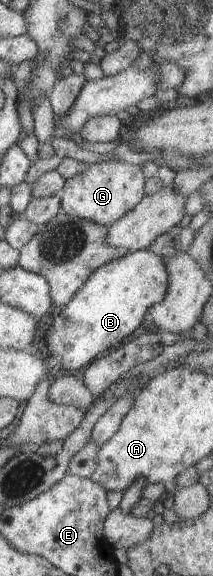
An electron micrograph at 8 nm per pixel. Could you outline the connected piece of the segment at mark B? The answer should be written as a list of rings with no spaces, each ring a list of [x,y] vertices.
[[[147,248],[129,251],[127,255],[114,259],[95,270],[89,279],[72,295],[65,307],[55,309],[53,323],[45,333],[45,343],[49,351],[49,359],[57,369],[57,373],[75,371],[87,367],[111,347],[118,347],[127,337],[137,331],[148,309],[159,303],[166,294],[168,273],[162,257],[152,254]]]

